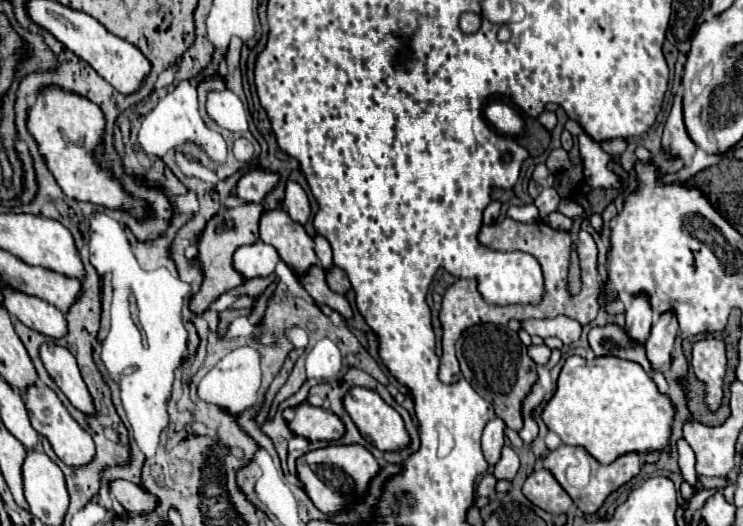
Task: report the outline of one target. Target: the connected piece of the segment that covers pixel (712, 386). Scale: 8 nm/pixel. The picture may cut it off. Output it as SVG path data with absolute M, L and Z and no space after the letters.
M705 339L693 345L693 371L705 385L705 405L717 411L723 401L723 377L727 369L725 343L719 339Z

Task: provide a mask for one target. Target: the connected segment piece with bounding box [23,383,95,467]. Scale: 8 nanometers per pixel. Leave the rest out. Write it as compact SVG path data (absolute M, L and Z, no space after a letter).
M43 383L33 385L33 389L29 389L29 393L25 393L23 399L25 399L27 411L29 411L29 419L31 419L33 429L37 429L37 433L41 433L43 437L49 439L55 455L67 467L85 467L85 465L89 465L93 461L95 443L93 443L91 435L77 425L77 421L67 413L67 409L59 401L59 397L47 385L43 385Z

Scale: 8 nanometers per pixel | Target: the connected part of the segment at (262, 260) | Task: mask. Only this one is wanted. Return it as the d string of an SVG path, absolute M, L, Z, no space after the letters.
M257 241L253 245L243 245L233 255L235 269L239 273L245 273L247 279L271 275L279 261L281 261L281 257L279 257L277 249L273 249L271 245L265 245L263 241Z

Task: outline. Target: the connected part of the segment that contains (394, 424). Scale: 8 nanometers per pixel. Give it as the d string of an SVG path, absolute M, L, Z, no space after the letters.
M351 389L343 403L361 435L379 451L399 451L411 445L401 415L387 405L379 393L369 389Z

